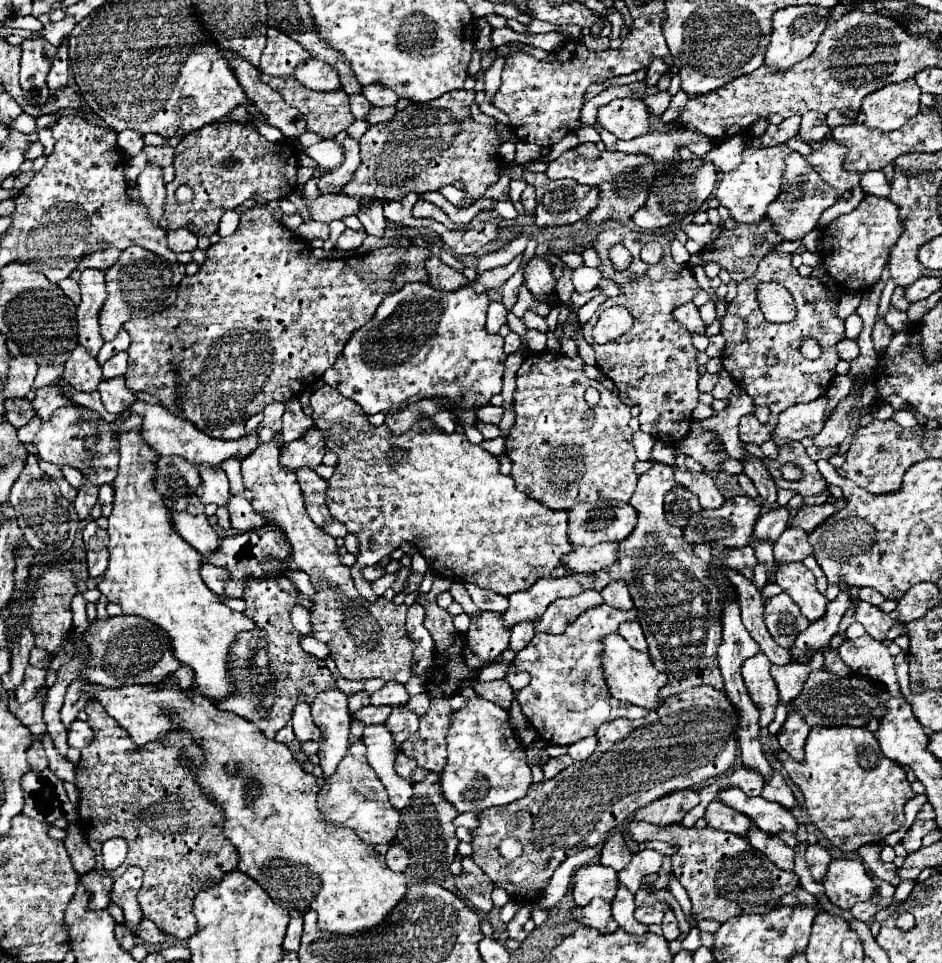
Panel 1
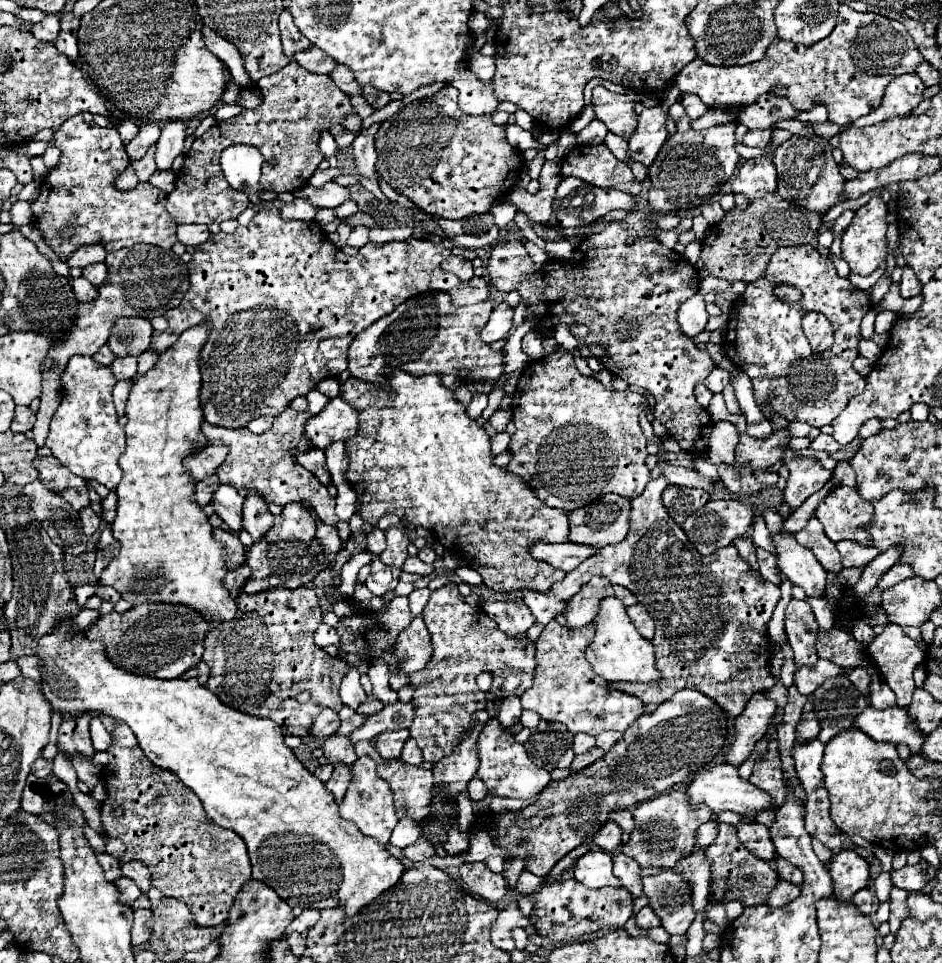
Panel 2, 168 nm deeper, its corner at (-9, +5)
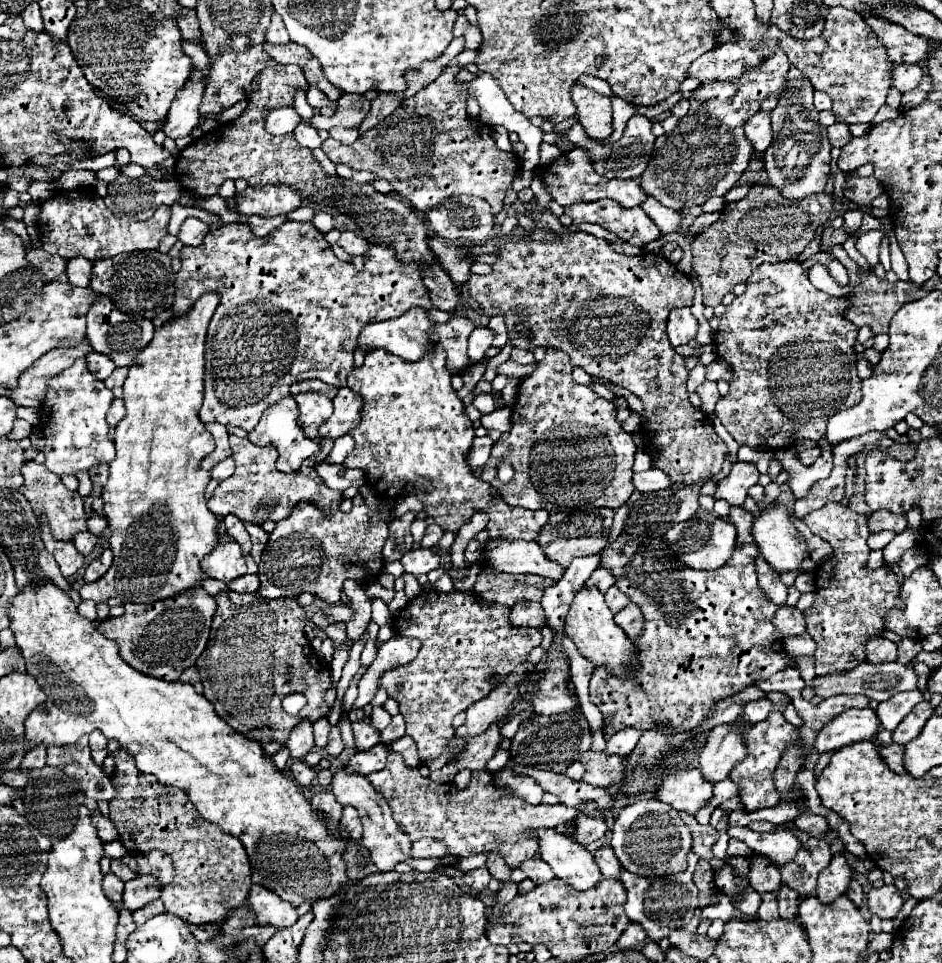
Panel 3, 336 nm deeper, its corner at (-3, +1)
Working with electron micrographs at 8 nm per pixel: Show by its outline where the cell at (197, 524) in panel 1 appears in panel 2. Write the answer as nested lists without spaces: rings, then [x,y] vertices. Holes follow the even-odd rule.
[[[213,529],[213,537],[223,545],[225,549],[225,565],[227,569],[235,569],[245,561],[245,547],[239,541],[237,535],[225,531],[225,529]]]

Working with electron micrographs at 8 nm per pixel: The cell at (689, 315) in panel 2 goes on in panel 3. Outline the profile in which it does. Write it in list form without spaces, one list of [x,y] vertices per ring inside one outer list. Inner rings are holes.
[[[689,307],[673,309],[667,319],[667,335],[673,347],[685,345],[697,335],[697,319],[693,317]]]

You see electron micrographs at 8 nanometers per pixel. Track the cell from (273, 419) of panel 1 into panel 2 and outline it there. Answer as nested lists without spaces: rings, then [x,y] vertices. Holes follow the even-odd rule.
[[[313,389],[307,393],[307,401],[309,401],[309,409],[305,413],[297,413],[287,405],[285,411],[275,417],[271,429],[267,429],[261,435],[255,435],[249,429],[231,431],[225,427],[215,427],[209,425],[207,421],[203,421],[201,431],[207,437],[207,445],[211,445],[211,441],[223,441],[229,447],[223,465],[219,465],[217,469],[219,483],[253,487],[267,499],[267,503],[277,503],[277,505],[287,505],[291,501],[303,501],[303,499],[311,501],[311,507],[315,509],[317,517],[327,525],[335,525],[337,523],[335,499],[329,495],[327,487],[311,471],[297,465],[291,457],[291,449],[299,447],[305,451],[309,447],[309,439],[305,435],[305,421],[317,415],[329,403],[329,397],[325,397],[319,389]]]

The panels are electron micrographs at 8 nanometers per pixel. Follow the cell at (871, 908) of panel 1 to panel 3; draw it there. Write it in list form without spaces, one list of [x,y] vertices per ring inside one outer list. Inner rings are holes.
[[[853,875],[853,881],[849,881],[847,897],[849,897],[849,899],[855,903],[855,905],[861,905],[861,901],[863,901],[863,889],[861,889],[859,881],[855,879],[855,875]]]

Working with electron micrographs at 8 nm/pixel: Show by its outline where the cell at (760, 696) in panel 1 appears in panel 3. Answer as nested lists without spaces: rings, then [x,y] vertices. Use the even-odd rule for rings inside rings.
[[[719,725],[707,733],[707,741],[699,751],[699,769],[701,769],[701,775],[705,777],[705,781],[719,783],[729,777],[729,771],[735,767],[735,763],[745,757],[745,743],[743,743],[741,733],[745,733],[747,729],[749,729],[749,725],[745,725],[741,729],[735,725]]]

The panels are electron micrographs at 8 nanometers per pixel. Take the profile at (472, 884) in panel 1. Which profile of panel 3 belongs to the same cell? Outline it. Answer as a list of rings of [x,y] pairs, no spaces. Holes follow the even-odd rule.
[[[485,867],[475,869],[475,871],[469,871],[469,873],[463,875],[463,883],[465,883],[469,889],[475,889],[475,891],[487,889],[489,879],[491,879],[491,873],[489,873],[489,869],[485,869]]]

